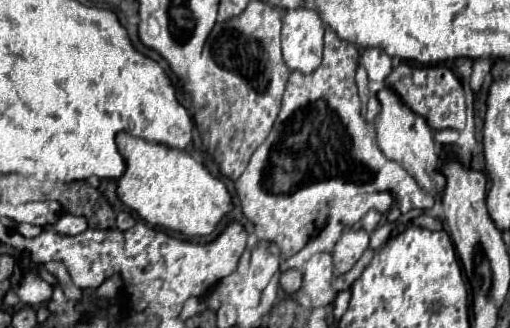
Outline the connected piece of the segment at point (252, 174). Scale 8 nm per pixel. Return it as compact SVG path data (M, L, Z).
M325 28L325 40L335 40L335 48L325 54L319 70L311 74L291 72L281 112L275 120L267 140L253 152L245 172L235 180L235 192L241 202L245 218L255 226L255 234L267 242L275 242L281 248L281 258L297 254L315 230L315 220L323 208L329 208L337 194L371 194L389 190L399 210L405 214L411 208L431 208L435 198L425 192L411 174L395 160L389 160L377 146L375 126L361 114L361 98L355 84L355 72L359 66L359 50L347 44Z

